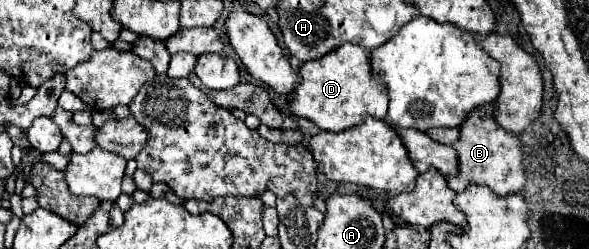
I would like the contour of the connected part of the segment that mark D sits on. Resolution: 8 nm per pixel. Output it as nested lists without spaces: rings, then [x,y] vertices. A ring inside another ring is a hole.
[[[343,44],[319,60],[309,60],[301,68],[301,82],[291,94],[291,112],[315,122],[321,130],[343,132],[365,122],[365,118],[387,116],[387,90],[373,76],[371,52],[357,44]]]

